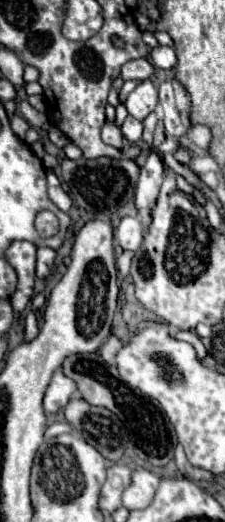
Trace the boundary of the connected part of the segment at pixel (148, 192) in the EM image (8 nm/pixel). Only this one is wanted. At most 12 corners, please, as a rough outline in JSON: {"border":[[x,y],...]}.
{"border":[[150,151],[136,185],[136,209],[144,229],[162,185],[164,163]]}

